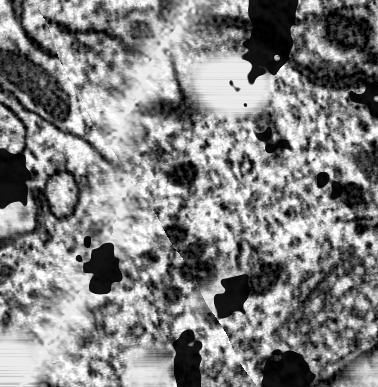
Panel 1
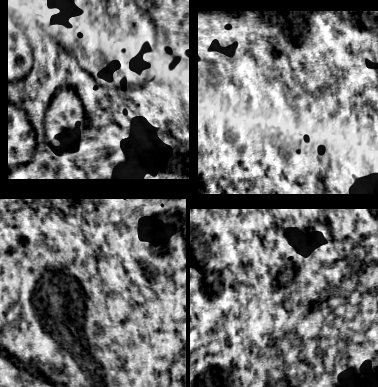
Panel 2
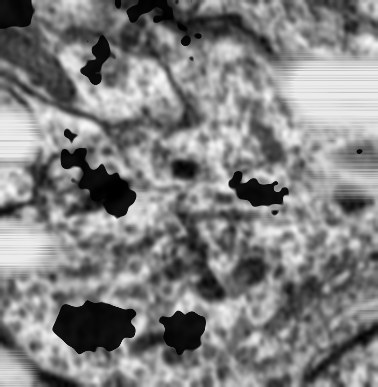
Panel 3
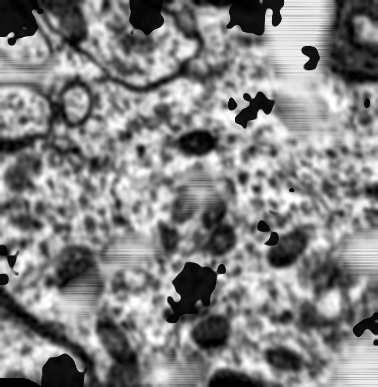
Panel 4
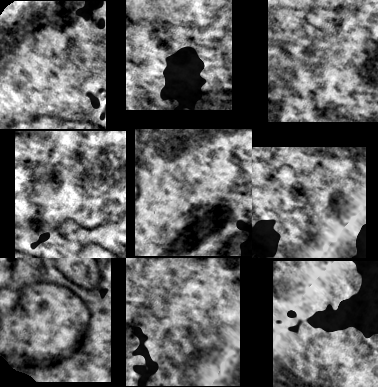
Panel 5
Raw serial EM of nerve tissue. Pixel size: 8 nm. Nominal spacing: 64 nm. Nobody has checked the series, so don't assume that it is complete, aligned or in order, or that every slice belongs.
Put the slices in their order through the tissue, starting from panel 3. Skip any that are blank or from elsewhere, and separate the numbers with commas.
3, 1, 4, 2, 5

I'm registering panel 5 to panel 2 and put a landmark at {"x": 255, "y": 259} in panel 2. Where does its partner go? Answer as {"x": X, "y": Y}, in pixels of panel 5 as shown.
{"x": 311, "y": 228}

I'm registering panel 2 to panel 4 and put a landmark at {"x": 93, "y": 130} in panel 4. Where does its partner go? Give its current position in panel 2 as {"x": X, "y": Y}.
{"x": 89, "y": 155}

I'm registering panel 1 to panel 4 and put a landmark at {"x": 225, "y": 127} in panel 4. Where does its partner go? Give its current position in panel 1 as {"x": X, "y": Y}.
{"x": 202, "y": 155}

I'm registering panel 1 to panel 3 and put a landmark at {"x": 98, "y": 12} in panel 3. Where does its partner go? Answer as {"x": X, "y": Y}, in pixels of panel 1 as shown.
{"x": 100, "y": 20}

